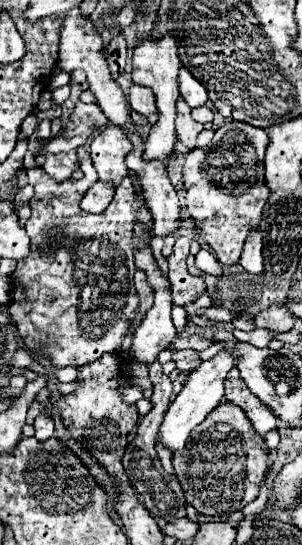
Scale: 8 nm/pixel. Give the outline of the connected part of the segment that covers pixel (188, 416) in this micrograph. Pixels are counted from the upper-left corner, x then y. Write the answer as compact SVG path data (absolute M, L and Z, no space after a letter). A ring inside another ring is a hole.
M221 350L217 356L213 356L211 360L203 362L197 370L193 370L193 372L189 374L187 384L185 384L183 390L177 394L177 398L169 404L169 408L167 408L167 412L165 412L165 416L163 416L163 422L161 422L161 426L159 426L157 440L159 440L159 444L161 444L163 448L167 448L167 450L173 452L173 454L185 448L185 442L187 442L191 430L193 430L197 424L201 424L201 422L207 418L207 414L209 414L213 408L217 408L217 404L221 402L221 398L223 398L223 394L225 394L225 390L223 390L223 380L225 380L227 372L229 372L233 366L235 366L235 360L233 360L231 352Z

